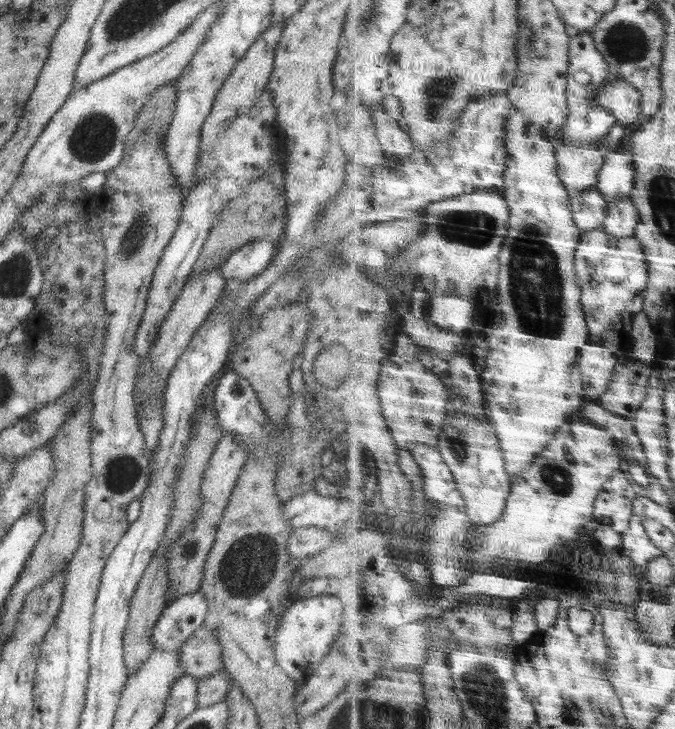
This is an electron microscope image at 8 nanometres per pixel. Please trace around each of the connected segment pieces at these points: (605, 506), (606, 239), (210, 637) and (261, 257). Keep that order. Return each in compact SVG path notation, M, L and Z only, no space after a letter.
M618 474L596 499L594 517L600 524L612 526L614 530L624 533L631 527L632 517L635 516L635 500L639 495L626 474Z
M606 227L586 231L576 256L576 270L579 274L580 286L583 290L583 305L586 318L591 327L591 342L612 342L628 345L631 343L635 316L644 310L647 302L646 292L650 284L650 265L644 243L634 237L620 238L608 233Z
M206 626L196 632L179 649L184 674L201 679L216 674L223 666L222 647L218 637L210 633Z
M260 239L242 245L234 250L222 263L222 277L226 282L238 279L247 281L255 278L268 268L274 254L277 243Z

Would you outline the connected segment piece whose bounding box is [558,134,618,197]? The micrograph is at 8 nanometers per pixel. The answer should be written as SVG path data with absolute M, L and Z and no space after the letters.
M612 134L595 145L559 146L559 173L564 185L568 187L572 197L582 195L584 191L596 188L599 174L606 164L607 156L616 152Z

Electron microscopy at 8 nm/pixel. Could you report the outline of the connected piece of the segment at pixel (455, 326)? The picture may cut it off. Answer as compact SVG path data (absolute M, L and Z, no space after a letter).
M454 294L438 296L434 297L432 302L432 314L429 320L436 322L442 328L452 328L456 332L462 332L474 324L476 309L476 301L471 297Z

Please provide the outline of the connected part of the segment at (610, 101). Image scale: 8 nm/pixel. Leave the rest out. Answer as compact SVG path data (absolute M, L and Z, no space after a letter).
M624 80L620 82L606 82L598 88L596 105L604 105L612 109L618 117L618 124L625 123L631 128L639 127L638 120L642 114L643 94L636 85Z

